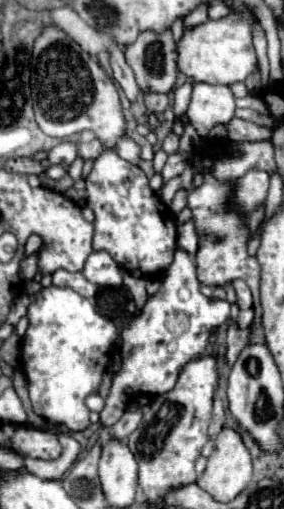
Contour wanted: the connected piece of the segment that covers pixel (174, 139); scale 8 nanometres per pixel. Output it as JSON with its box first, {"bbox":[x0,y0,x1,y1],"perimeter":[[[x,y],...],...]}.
{"bbox":[161,131,179,155],"perimeter":[[[169,131],[167,137],[165,137],[165,141],[163,141],[163,145],[161,145],[161,149],[163,149],[167,155],[177,153],[177,151],[179,151],[179,135],[175,135],[173,131]]]}

